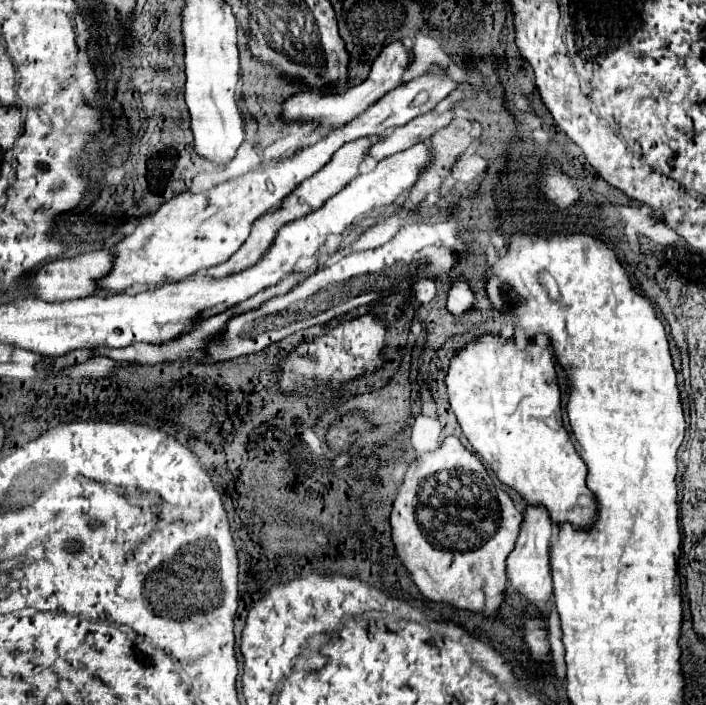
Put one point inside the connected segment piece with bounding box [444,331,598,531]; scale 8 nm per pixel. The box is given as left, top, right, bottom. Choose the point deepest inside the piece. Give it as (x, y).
(507, 400)

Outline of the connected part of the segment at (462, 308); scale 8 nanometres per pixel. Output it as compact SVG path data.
M464 279L454 281L454 285L452 285L450 293L448 293L448 311L456 319L460 319L470 309L472 303L474 303L474 293L470 291L468 283Z

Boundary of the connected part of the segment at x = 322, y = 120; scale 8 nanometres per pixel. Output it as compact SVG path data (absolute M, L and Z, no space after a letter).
M392 41L376 57L376 61L372 63L372 71L362 85L354 85L346 93L338 93L338 95L320 95L320 93L312 93L312 91L294 93L282 103L282 119L284 121L304 121L306 119L306 121L316 121L318 127L322 127L322 129L340 129L346 123L354 121L370 105L380 101L380 97L384 97L384 93L396 89L402 83L402 77L408 71L410 63L412 63L412 57L410 57L408 47L402 41Z

